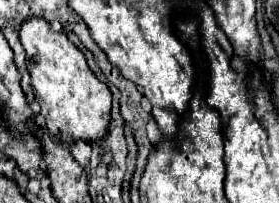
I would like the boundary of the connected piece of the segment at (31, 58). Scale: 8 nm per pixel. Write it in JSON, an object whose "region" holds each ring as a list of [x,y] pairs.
{"region":[[[27,18],[21,24],[19,38],[27,52],[25,66],[31,74],[35,100],[41,106],[39,114],[45,120],[49,134],[65,138],[69,144],[77,138],[91,142],[103,138],[111,112],[111,92],[107,84],[89,70],[85,54],[67,38],[63,30],[55,32],[43,18]]]}

